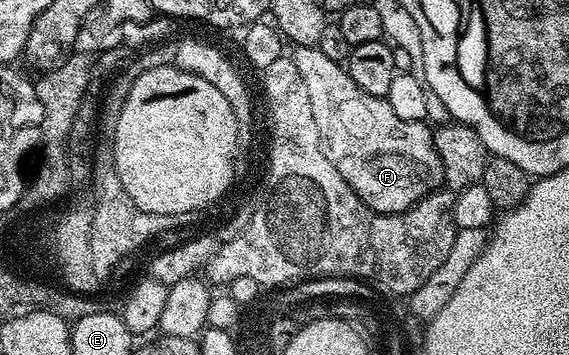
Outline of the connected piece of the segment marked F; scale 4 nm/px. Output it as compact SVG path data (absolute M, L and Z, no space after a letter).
M302 45L295 50L294 60L302 83L310 95L310 107L314 110L314 123L318 123L318 135L322 151L330 163L346 179L346 183L376 213L404 213L414 207L427 193L444 185L444 168L436 154L433 130L425 122L398 119L390 107L387 97L366 95L350 79L347 68L328 59L315 45Z

